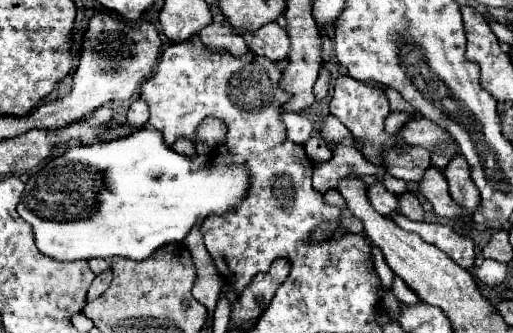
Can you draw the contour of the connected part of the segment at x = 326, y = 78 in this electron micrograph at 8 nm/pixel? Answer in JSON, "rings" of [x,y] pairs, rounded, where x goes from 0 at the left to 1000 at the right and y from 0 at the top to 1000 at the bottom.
{"rings":[[[628,198],[624,228],[620,228],[616,252],[612,252],[612,282],[616,282],[616,300],[628,300],[628,294],[639,282],[639,270],[643,270],[643,210],[639,210],[635,198]]]}

